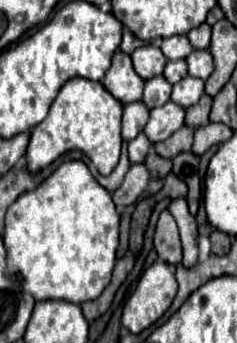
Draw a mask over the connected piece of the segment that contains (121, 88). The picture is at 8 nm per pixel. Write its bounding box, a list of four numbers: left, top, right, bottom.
[102,53,144,105]

